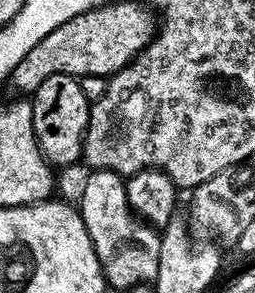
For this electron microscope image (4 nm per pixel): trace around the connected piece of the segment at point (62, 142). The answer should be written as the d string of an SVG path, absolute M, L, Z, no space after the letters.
M52 75L44 79L40 87L32 94L34 114L34 134L42 154L51 166L70 165L82 155L82 141L86 138L86 128L90 118L91 101L84 95L82 82L77 77L68 75Z

